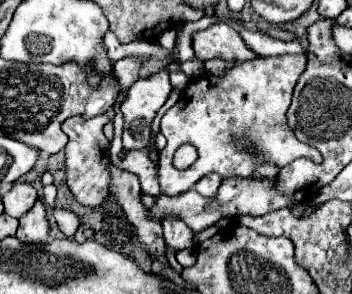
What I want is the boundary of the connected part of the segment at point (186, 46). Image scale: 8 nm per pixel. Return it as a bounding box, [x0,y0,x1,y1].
[174,16,226,63]

